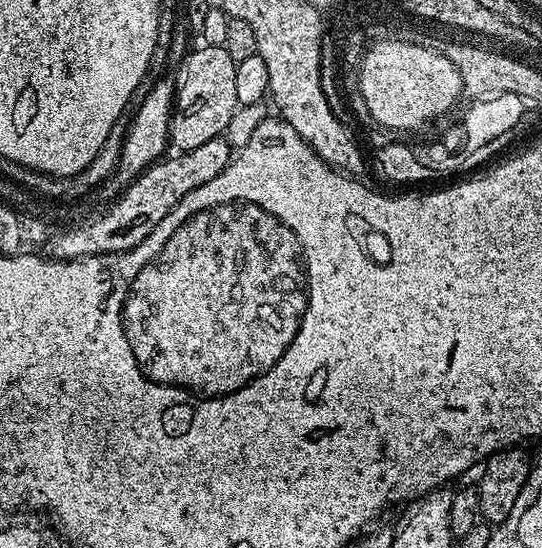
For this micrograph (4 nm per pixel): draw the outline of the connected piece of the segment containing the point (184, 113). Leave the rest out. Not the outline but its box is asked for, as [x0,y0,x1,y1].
[169,45,239,151]

